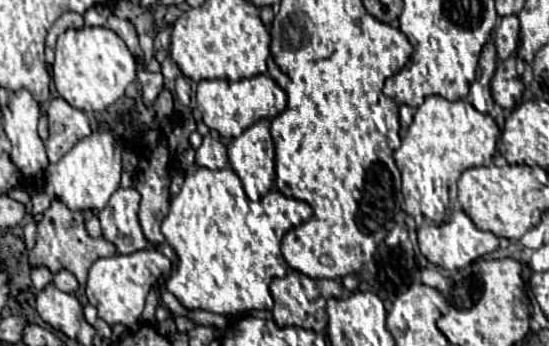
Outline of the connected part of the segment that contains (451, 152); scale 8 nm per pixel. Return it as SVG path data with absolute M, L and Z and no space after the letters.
M438 95L426 97L426 101L418 107L412 125L408 127L408 135L402 139L400 149L394 153L394 161L402 171L402 195L406 213L412 217L421 213L440 224L454 210L462 209L458 202L458 177L470 167L492 165L498 135L500 131L494 119L476 111L468 101L446 101Z

